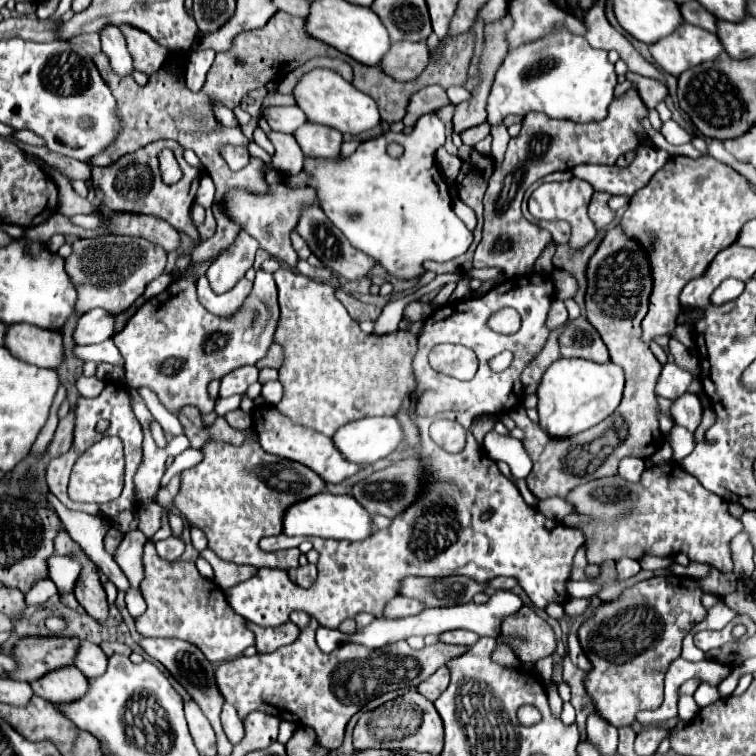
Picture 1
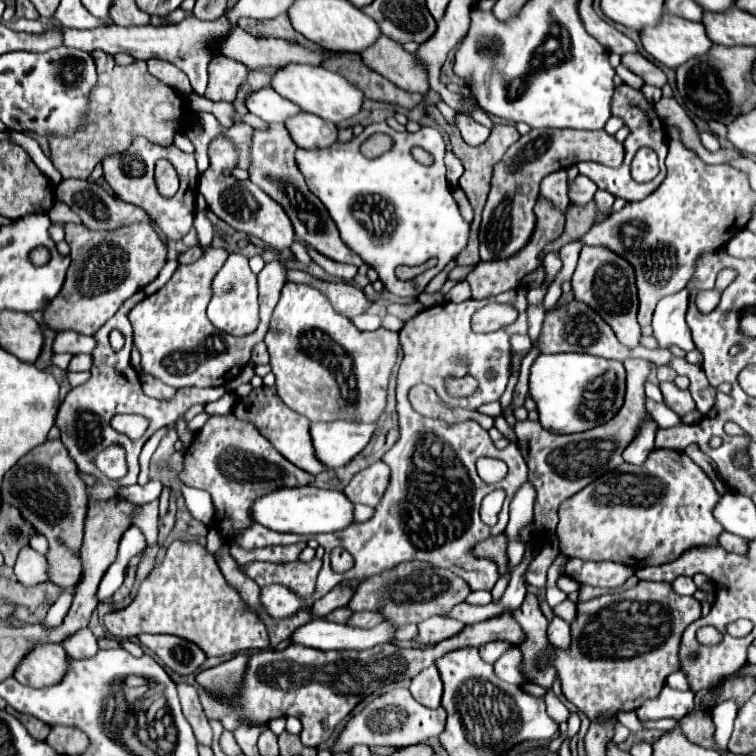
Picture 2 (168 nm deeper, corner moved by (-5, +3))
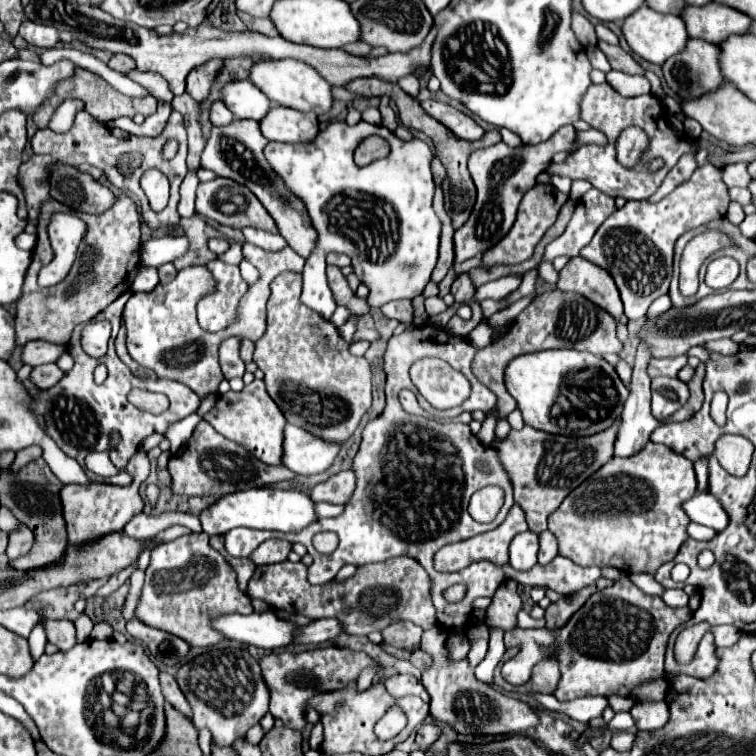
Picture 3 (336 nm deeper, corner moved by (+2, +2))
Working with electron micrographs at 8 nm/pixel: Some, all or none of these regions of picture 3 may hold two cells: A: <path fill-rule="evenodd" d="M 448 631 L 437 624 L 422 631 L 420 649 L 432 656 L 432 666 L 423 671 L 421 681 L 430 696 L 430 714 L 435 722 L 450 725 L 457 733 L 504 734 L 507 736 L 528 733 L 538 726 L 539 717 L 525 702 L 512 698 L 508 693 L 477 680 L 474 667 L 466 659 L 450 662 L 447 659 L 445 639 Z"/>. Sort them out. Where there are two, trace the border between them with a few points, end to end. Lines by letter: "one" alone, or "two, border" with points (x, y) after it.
A: one

